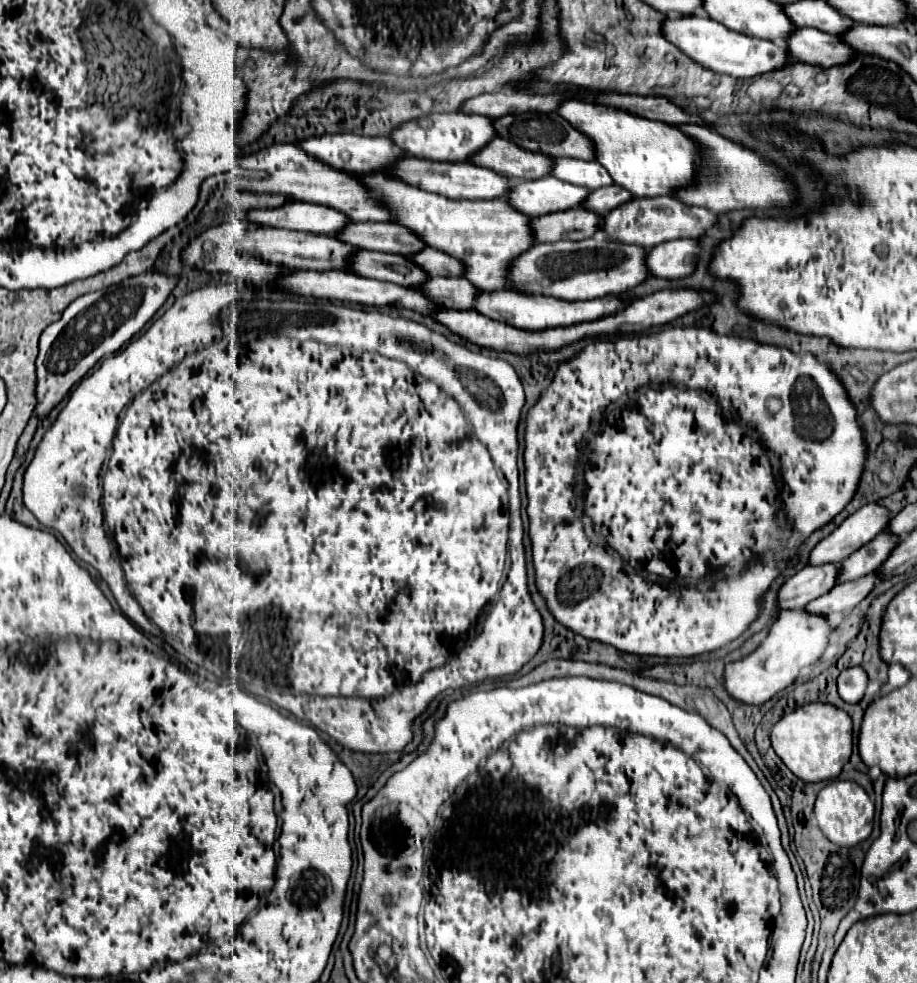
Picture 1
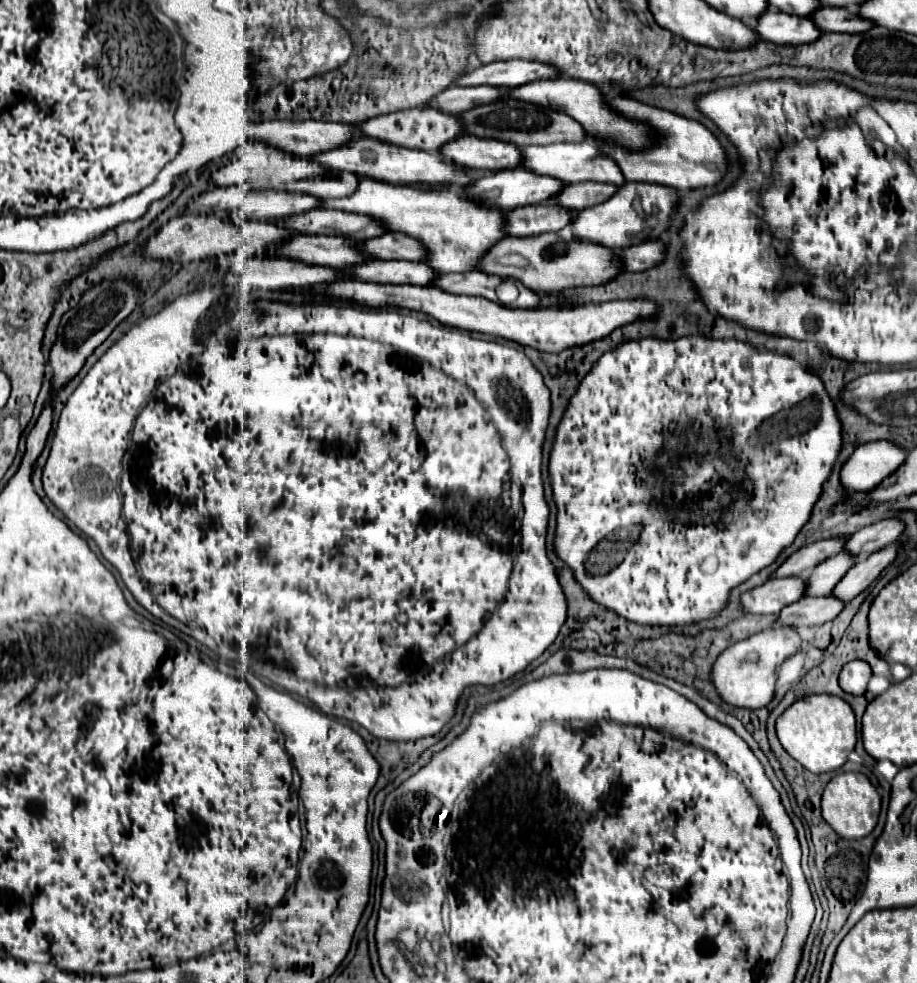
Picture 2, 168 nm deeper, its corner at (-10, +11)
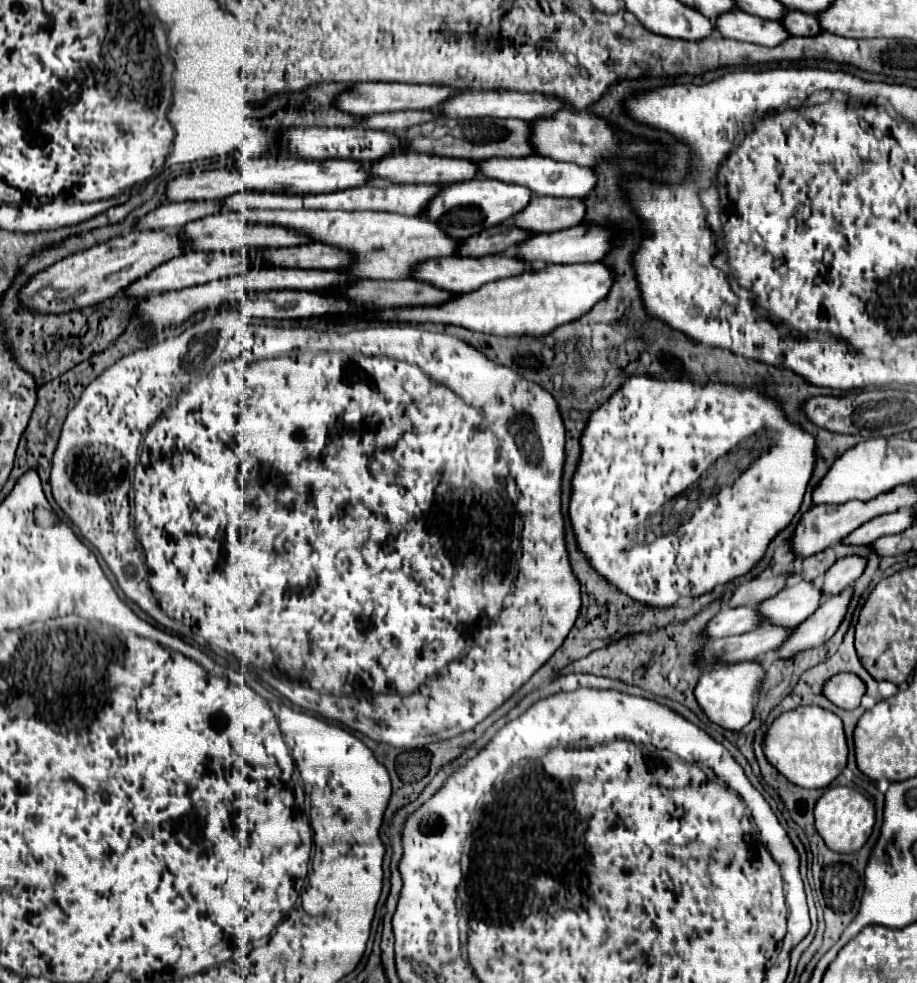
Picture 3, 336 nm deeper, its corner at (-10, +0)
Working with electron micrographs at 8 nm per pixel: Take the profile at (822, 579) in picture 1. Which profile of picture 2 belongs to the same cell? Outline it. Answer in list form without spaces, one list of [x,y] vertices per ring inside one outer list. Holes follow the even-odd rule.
[[[773,578],[741,594],[739,602],[745,614],[779,614],[779,610],[783,610],[791,602],[803,598],[803,590],[803,578]]]

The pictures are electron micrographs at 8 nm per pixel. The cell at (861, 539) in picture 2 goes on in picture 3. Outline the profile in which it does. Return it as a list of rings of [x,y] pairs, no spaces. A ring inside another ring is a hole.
[[[849,555],[849,557],[837,559],[833,567],[825,573],[825,579],[821,585],[823,595],[835,595],[847,589],[849,585],[853,585],[861,577],[865,567],[867,567],[867,559],[861,555]]]

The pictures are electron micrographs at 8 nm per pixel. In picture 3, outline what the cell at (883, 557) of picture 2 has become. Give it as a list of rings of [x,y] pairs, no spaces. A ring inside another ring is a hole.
[[[853,587],[841,591],[839,595],[825,597],[821,601],[819,609],[807,619],[807,621],[815,621],[815,623],[803,621],[803,625],[799,625],[799,633],[795,633],[795,637],[791,637],[791,641],[787,641],[787,645],[783,645],[783,649],[779,649],[777,655],[793,657],[795,653],[799,653],[803,649],[819,647],[821,643],[831,639],[833,633],[837,631],[837,627],[841,625],[841,621],[845,619],[851,599],[853,599]]]

